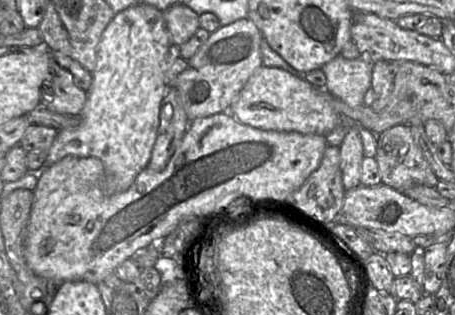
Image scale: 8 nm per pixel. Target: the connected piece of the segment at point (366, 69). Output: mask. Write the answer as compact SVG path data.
M340 54L320 69L326 77L325 89L335 99L351 107L363 105L364 95L371 87L373 64L361 56L349 60Z

